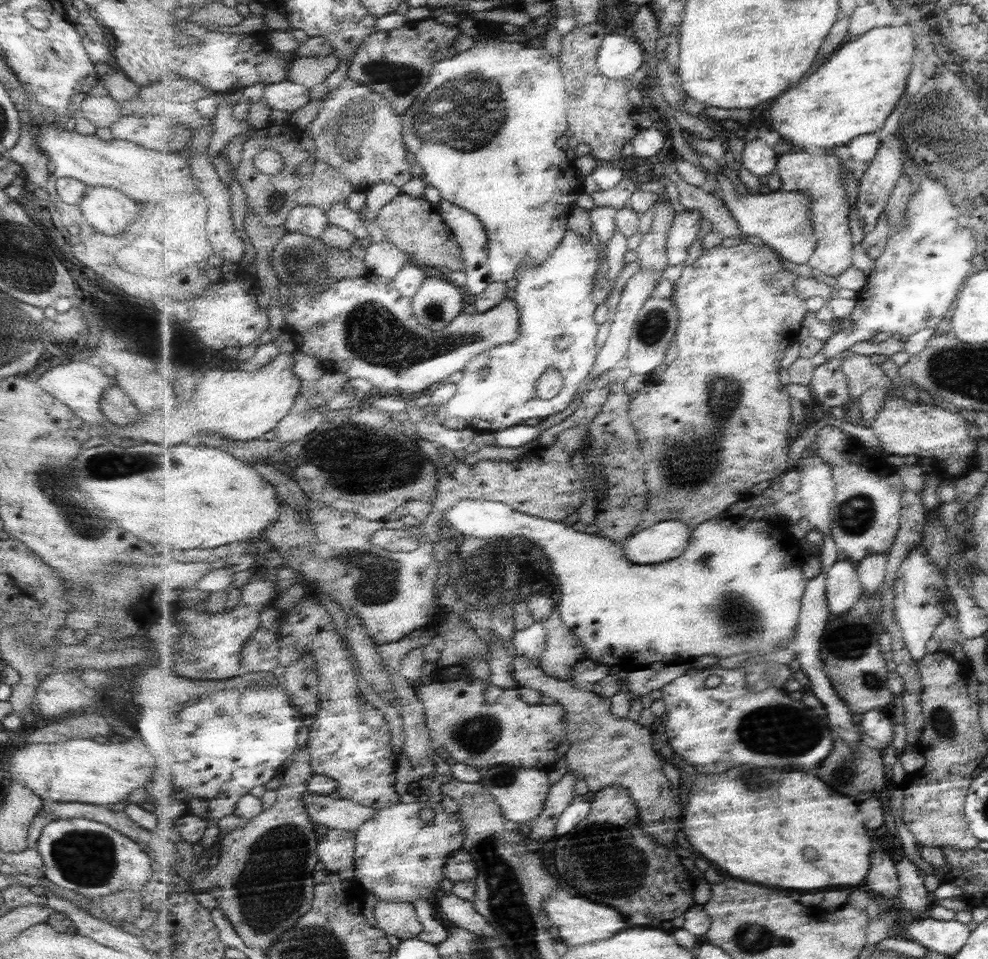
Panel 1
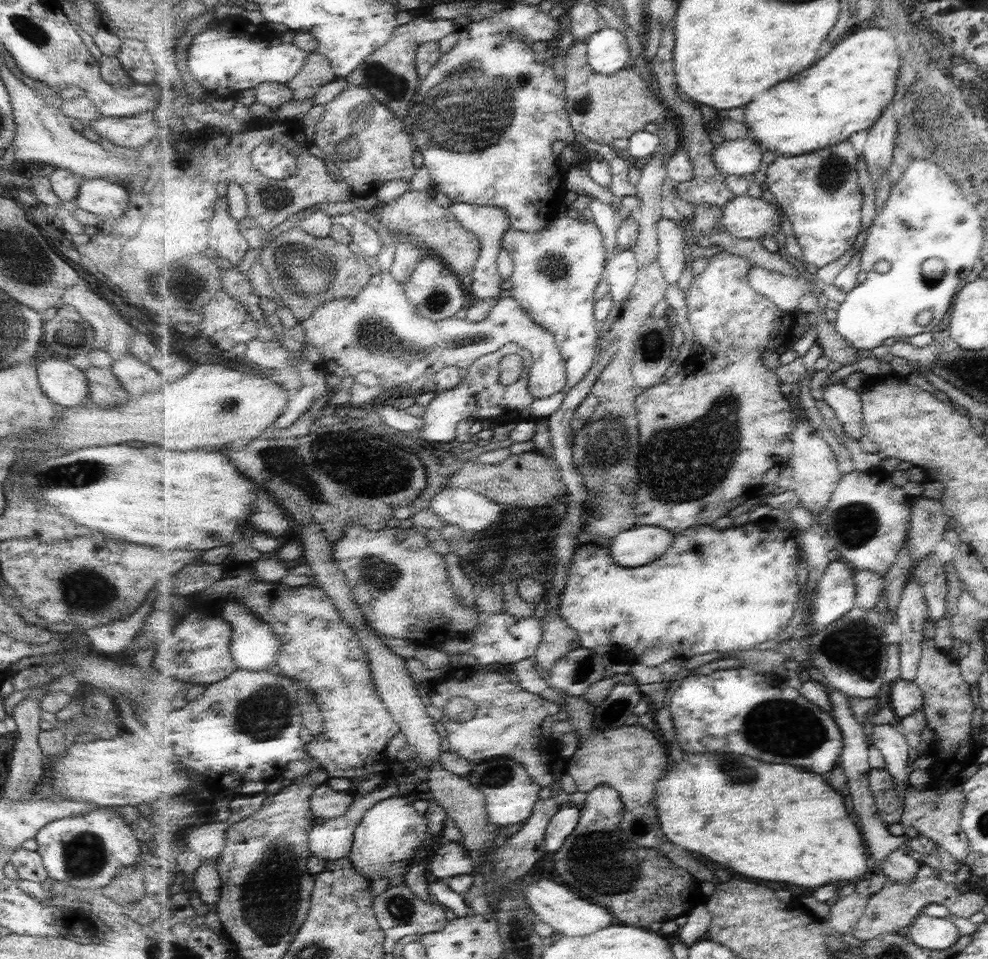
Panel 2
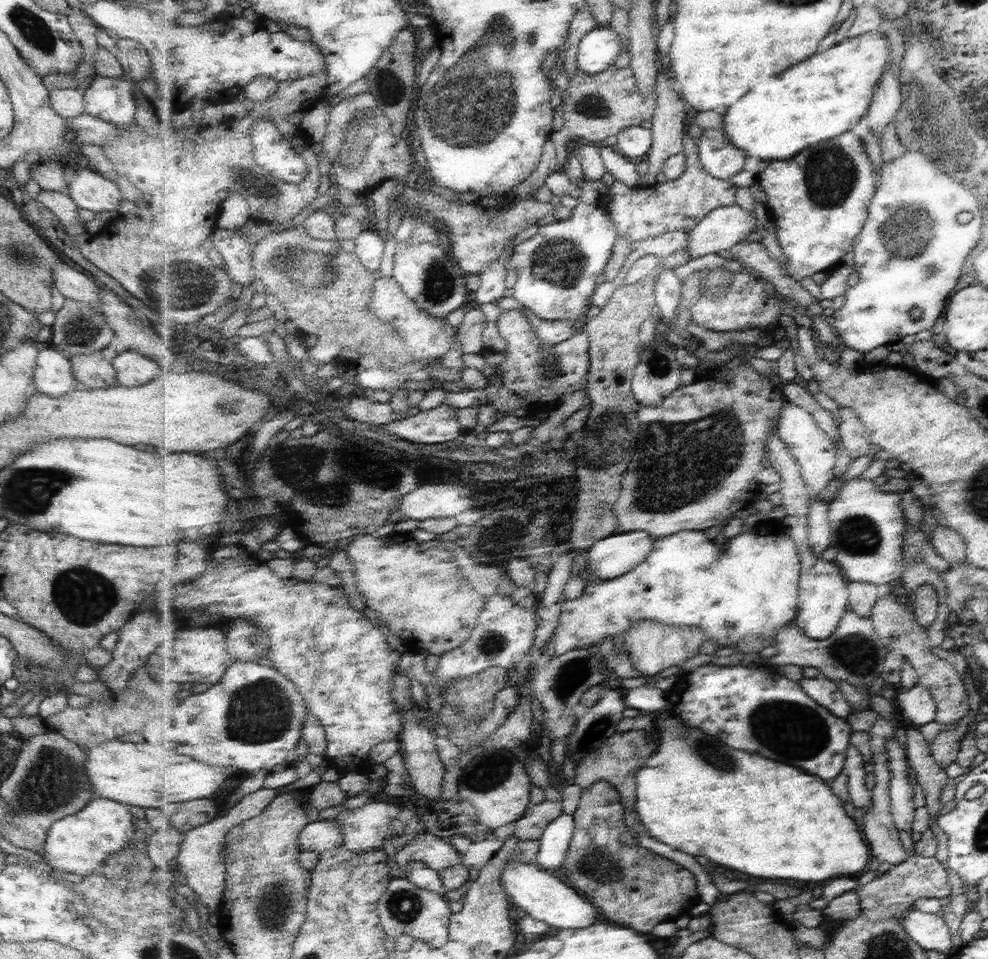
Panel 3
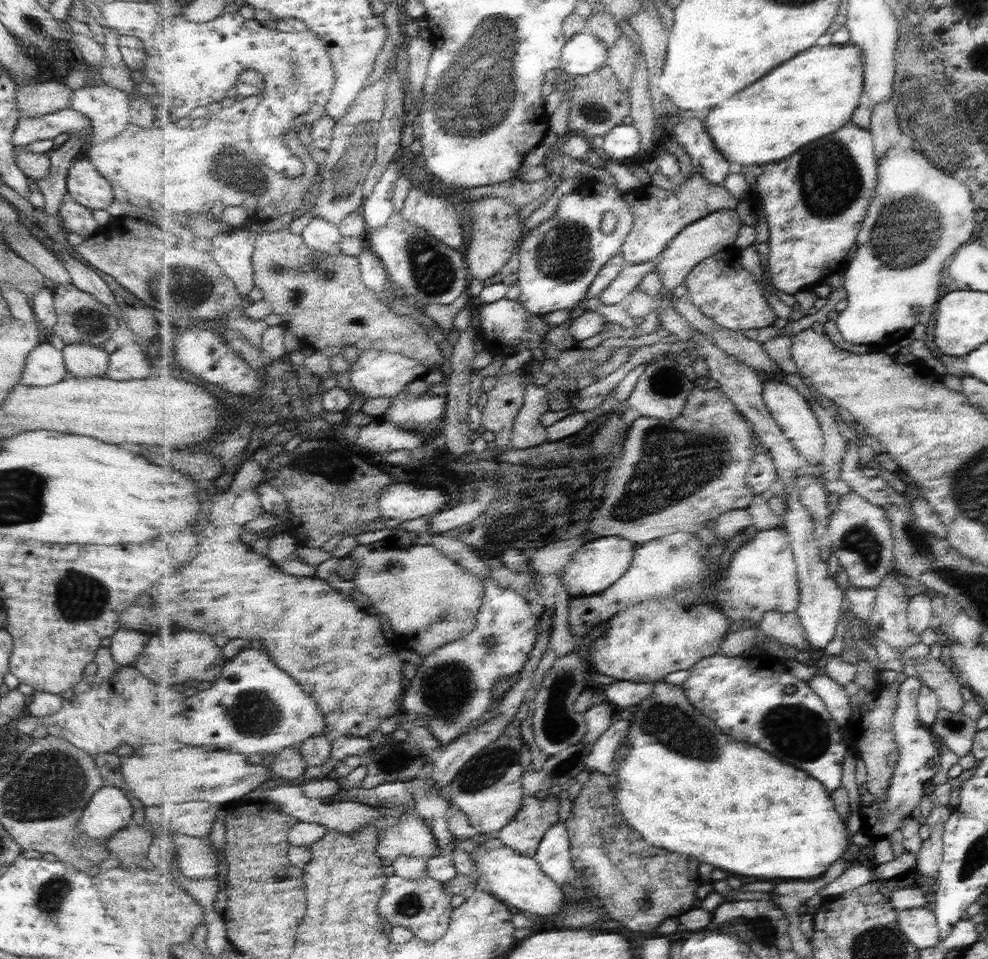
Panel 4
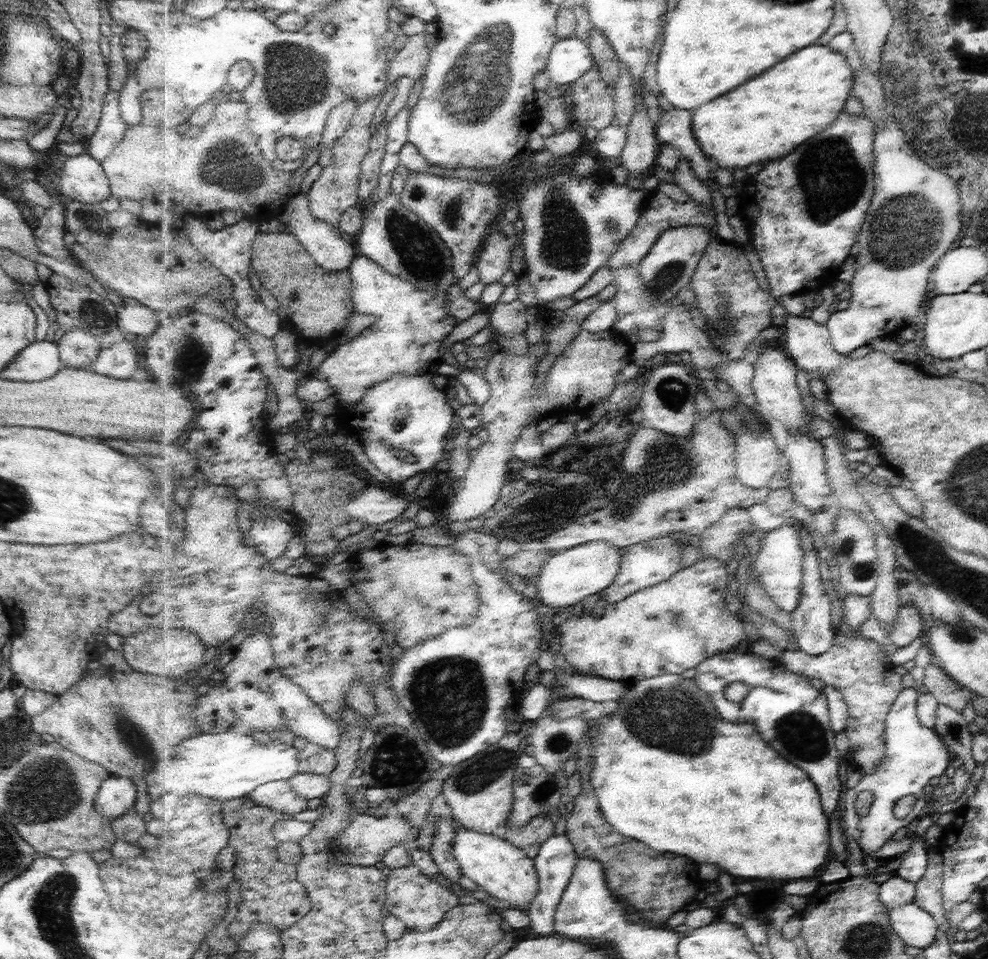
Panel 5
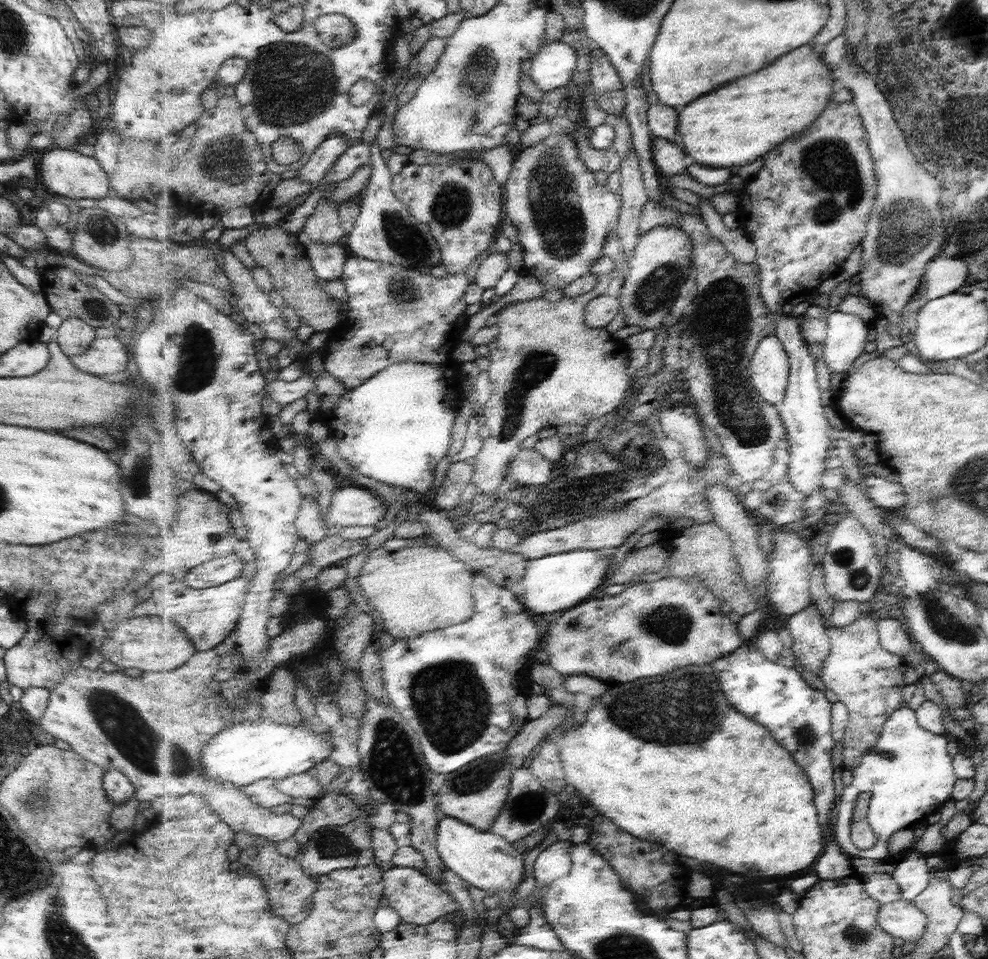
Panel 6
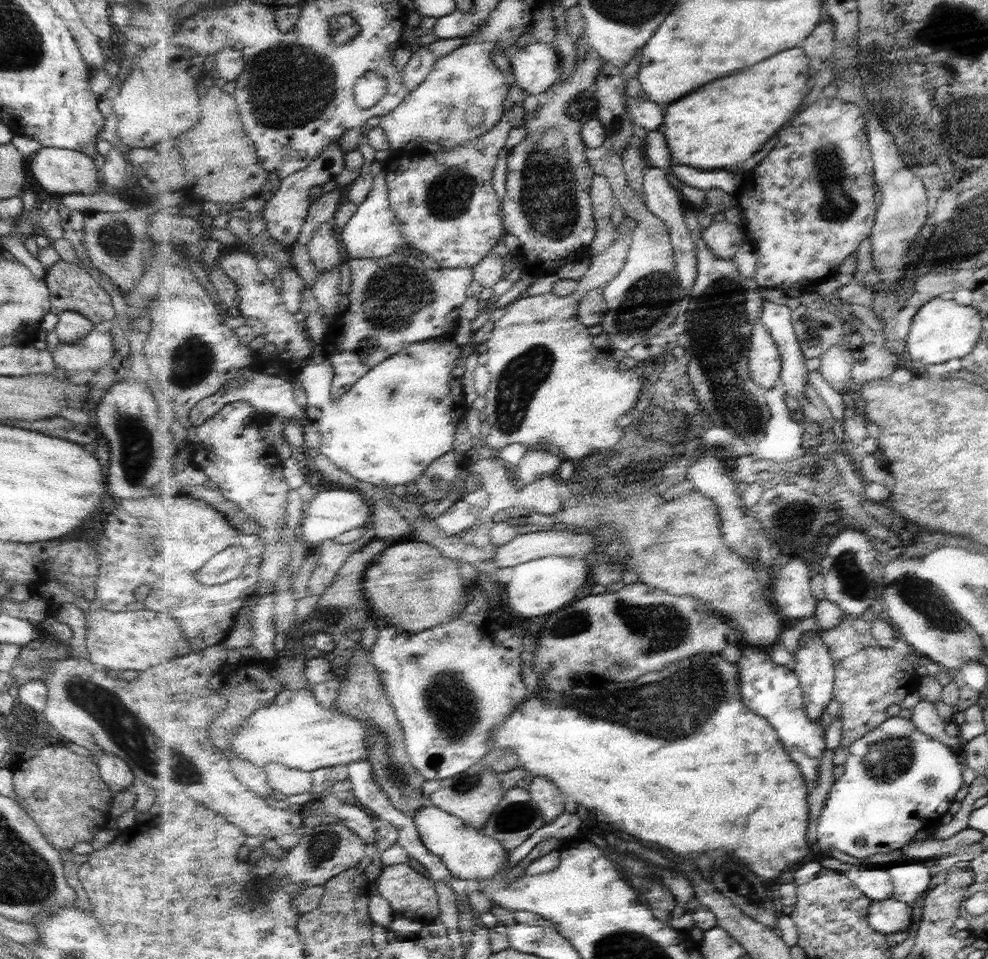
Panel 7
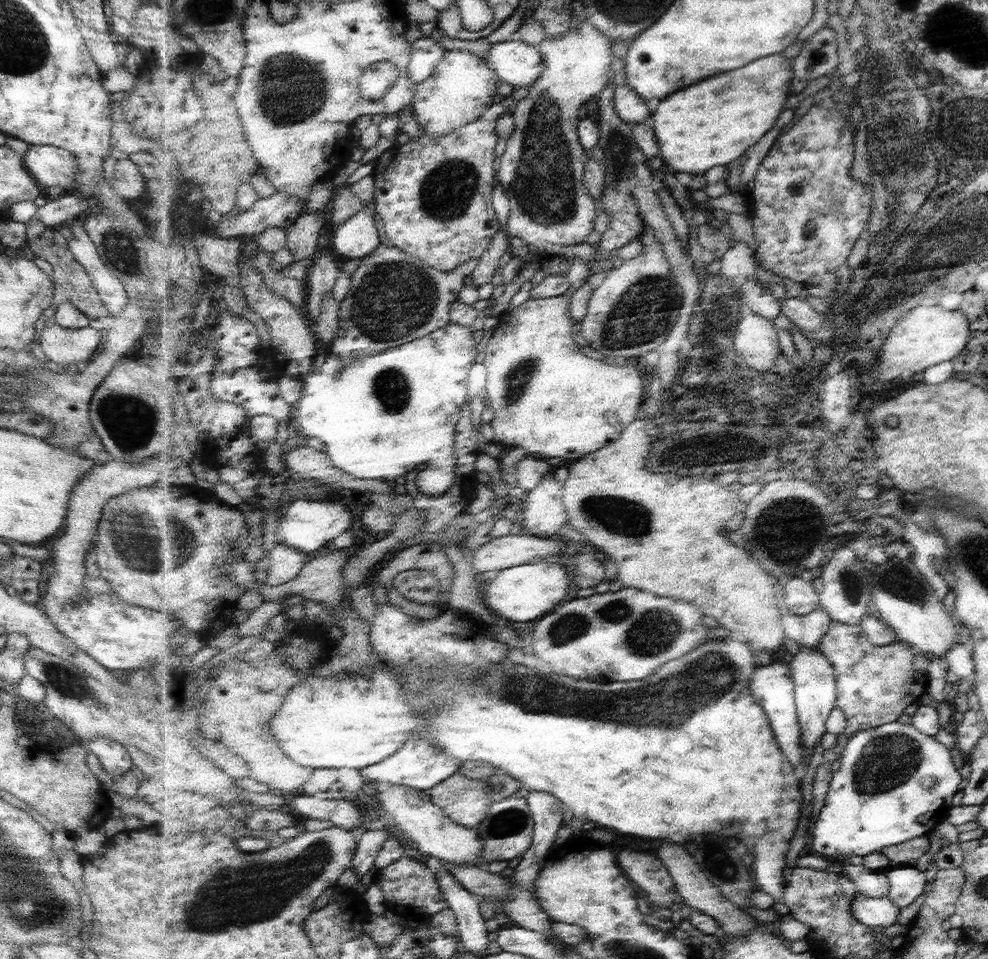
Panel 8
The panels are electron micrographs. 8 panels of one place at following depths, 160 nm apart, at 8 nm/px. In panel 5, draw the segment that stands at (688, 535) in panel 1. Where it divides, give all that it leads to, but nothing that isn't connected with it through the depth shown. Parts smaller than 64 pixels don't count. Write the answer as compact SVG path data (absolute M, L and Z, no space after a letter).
M593 541L587 544L559 551L553 555L538 575L539 605L549 607L567 607L573 604L579 607L579 602L591 594L601 593L616 582L617 575L622 569L622 551L618 546L607 541Z

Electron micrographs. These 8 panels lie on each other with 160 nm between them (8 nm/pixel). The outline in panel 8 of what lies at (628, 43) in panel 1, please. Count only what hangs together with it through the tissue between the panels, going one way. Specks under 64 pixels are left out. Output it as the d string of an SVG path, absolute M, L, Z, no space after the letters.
M525 41L493 43L485 60L502 82L514 87L532 87L545 70L540 49Z

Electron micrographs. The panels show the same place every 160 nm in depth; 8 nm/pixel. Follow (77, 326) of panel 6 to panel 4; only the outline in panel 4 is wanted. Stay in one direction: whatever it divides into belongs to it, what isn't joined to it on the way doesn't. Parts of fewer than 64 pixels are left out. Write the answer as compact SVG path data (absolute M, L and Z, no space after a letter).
M78 343L65 345L60 352L68 376L77 379L105 376L108 354L101 348Z

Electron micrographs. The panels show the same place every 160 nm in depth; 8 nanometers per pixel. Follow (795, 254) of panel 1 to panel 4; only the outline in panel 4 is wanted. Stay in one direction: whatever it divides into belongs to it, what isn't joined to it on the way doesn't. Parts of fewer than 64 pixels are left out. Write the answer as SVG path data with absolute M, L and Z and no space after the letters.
M721 209L684 228L664 249L662 260L655 271L662 274L665 290L672 290L686 284L688 276L705 259L711 258L733 246L737 240L737 230L743 228L743 218L737 216L736 209Z

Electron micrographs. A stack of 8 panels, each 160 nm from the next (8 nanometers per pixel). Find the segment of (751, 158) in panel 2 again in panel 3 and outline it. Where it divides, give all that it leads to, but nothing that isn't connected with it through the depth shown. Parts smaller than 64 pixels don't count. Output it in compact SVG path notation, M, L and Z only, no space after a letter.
M711 128L703 129L702 134L694 139L698 144L701 164L717 178L730 180L743 172L746 165L746 152L737 148L729 135Z

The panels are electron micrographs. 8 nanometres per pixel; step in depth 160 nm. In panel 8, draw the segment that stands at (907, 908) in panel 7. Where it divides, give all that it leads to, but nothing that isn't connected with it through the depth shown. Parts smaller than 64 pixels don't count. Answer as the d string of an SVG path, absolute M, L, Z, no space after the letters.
M859 893L852 904L853 914L863 924L878 930L897 924L901 907L891 897L871 898Z

